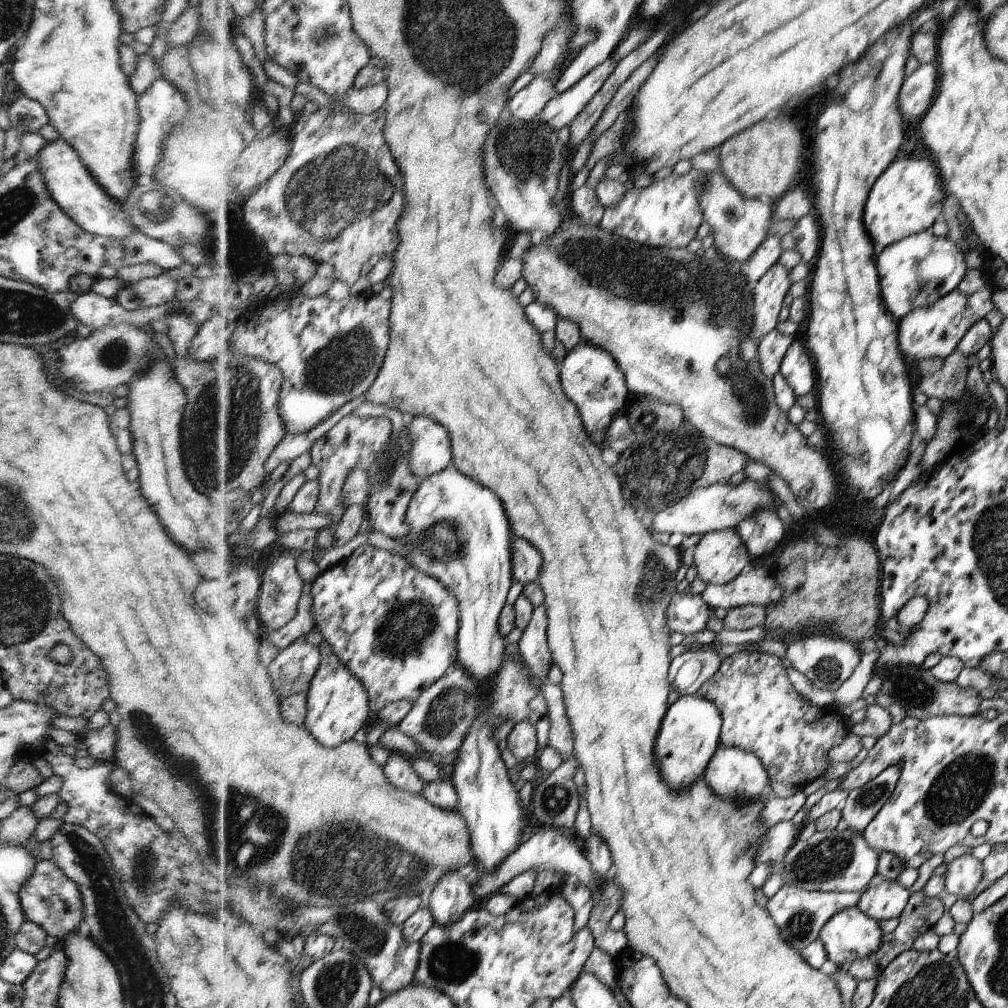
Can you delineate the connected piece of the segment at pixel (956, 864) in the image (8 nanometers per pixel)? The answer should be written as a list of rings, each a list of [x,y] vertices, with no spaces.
[[[963,853],[946,865],[946,890],[957,897],[969,895],[982,880],[983,864],[972,853]]]

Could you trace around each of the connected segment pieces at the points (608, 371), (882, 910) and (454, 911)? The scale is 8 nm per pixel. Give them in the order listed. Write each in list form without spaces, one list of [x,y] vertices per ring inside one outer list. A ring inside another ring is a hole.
[[[581,340],[573,351],[566,354],[560,366],[560,377],[565,394],[581,413],[586,432],[598,436],[602,440],[600,444],[606,448],[604,434],[611,428],[615,415],[626,406],[630,392],[625,383],[625,373],[609,352]]]
[[[883,879],[863,892],[857,906],[879,922],[898,918],[904,912],[909,898],[908,888],[904,888],[900,882]]]
[[[460,870],[444,876],[442,882],[428,894],[428,905],[442,926],[456,924],[458,918],[466,914],[466,910],[474,909],[477,904],[471,885],[466,882]]]

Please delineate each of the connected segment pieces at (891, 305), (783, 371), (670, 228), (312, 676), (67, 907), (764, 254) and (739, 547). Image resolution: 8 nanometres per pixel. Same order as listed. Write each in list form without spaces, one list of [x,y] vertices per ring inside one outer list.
[[[931,229],[888,246],[877,255],[876,265],[878,274],[882,274],[882,298],[886,298],[886,308],[894,318],[905,317],[912,310],[928,306],[958,288],[968,268],[957,243],[934,235]]]
[[[797,341],[790,345],[779,366],[779,373],[788,381],[797,397],[812,392],[816,386],[816,370],[812,360]]]
[[[692,168],[685,176],[671,175],[663,180],[657,179],[649,187],[637,191],[627,184],[628,190],[623,199],[615,207],[604,211],[599,226],[610,233],[640,243],[655,249],[666,248],[667,250],[686,249],[686,246],[696,238],[696,230],[702,224],[702,209],[699,202],[699,192],[703,187],[704,171]]]
[[[305,640],[279,651],[268,671],[273,676],[275,690],[283,699],[309,693],[324,663],[320,646]]]
[[[43,860],[37,864],[30,880],[20,890],[20,904],[24,910],[25,920],[38,924],[48,935],[60,941],[74,935],[84,920],[82,894],[78,890],[78,884],[64,876],[62,870],[51,860]]]
[[[774,236],[766,237],[752,258],[741,263],[741,273],[750,284],[757,283],[772,265],[778,263],[779,256],[783,251],[780,248],[780,240],[781,238]]]
[[[726,528],[705,533],[694,550],[698,576],[708,584],[734,581],[748,564],[748,550],[736,529]]]

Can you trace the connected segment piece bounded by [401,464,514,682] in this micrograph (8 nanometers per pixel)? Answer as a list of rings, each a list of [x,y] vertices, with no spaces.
[[[455,464],[441,473],[426,478],[416,492],[412,505],[406,514],[410,534],[406,536],[405,548],[401,556],[408,555],[410,564],[420,572],[432,576],[442,583],[459,599],[462,612],[462,628],[459,636],[459,654],[457,664],[466,668],[478,682],[486,682],[494,676],[504,664],[504,642],[498,632],[498,616],[505,609],[507,595],[514,581],[513,552],[510,550],[510,524],[504,514],[502,502],[498,496],[484,488],[480,482],[474,482]]]

